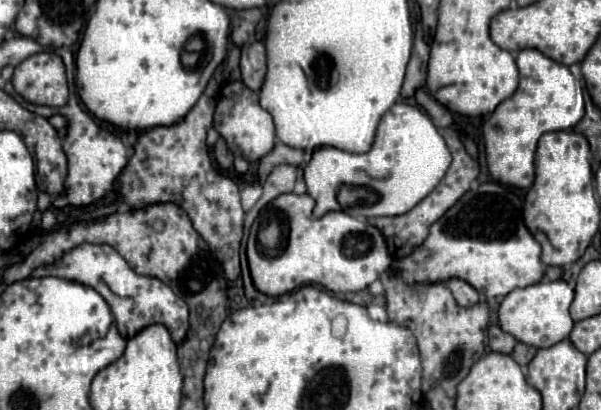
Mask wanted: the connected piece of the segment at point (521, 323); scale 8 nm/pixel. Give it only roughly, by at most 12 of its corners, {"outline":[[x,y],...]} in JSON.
{"outline":[[564,280],[512,290],[498,324],[534,348],[568,338]]}

